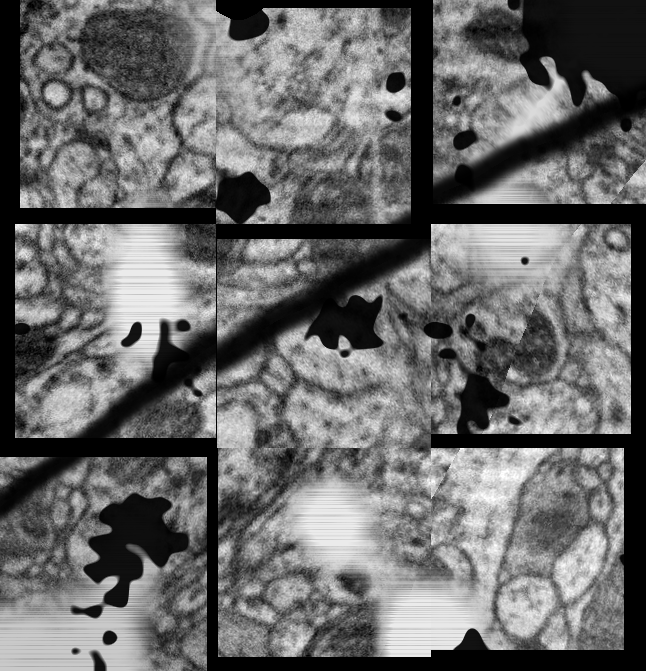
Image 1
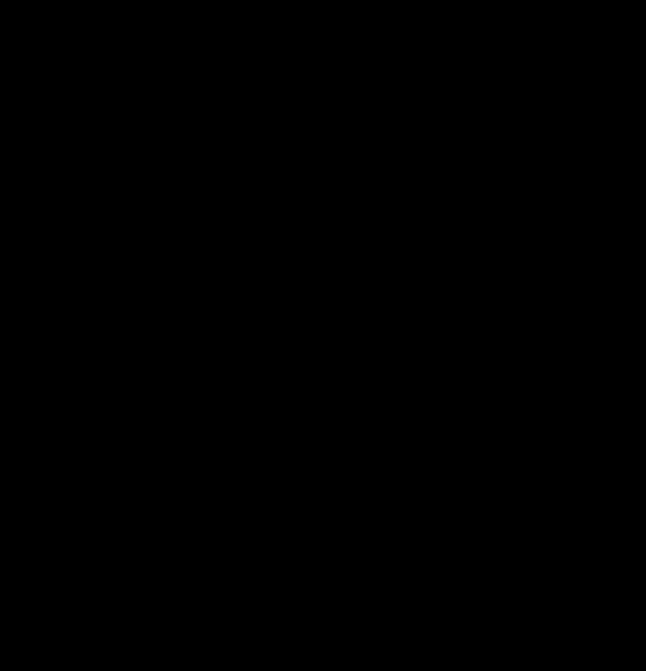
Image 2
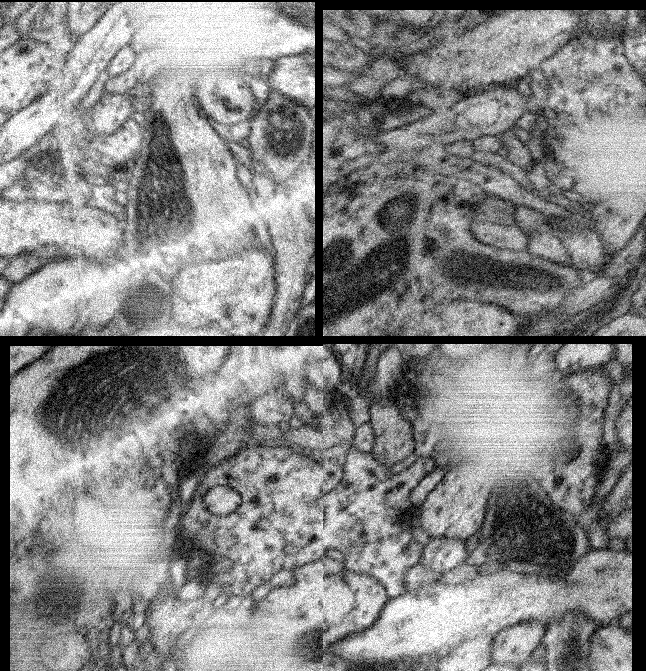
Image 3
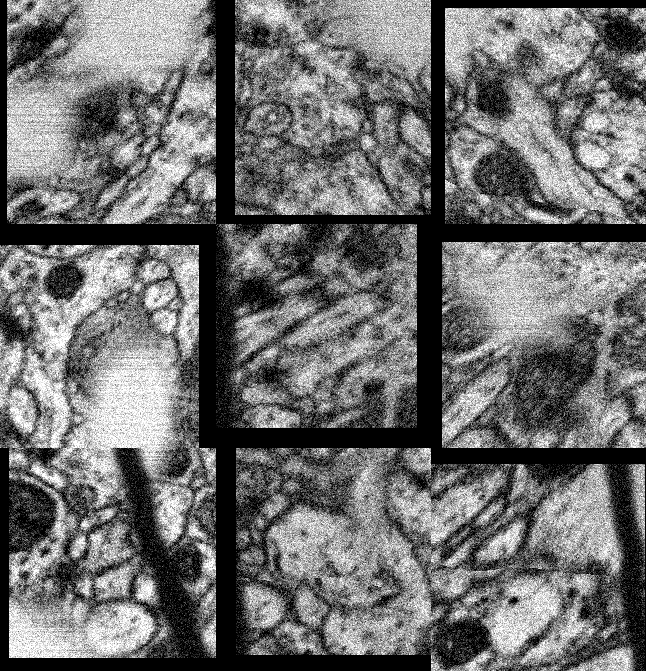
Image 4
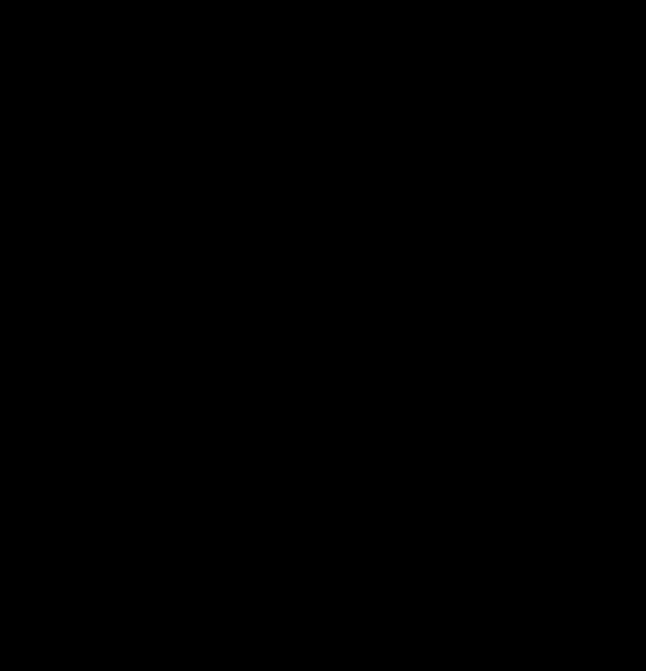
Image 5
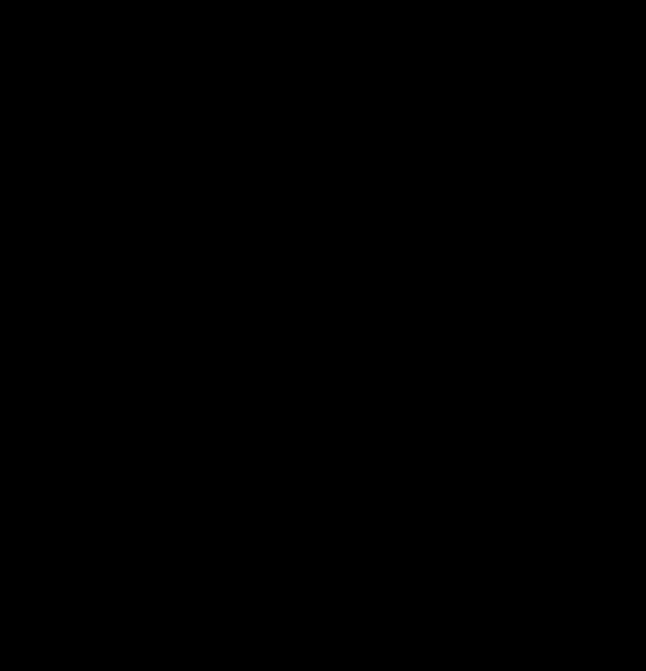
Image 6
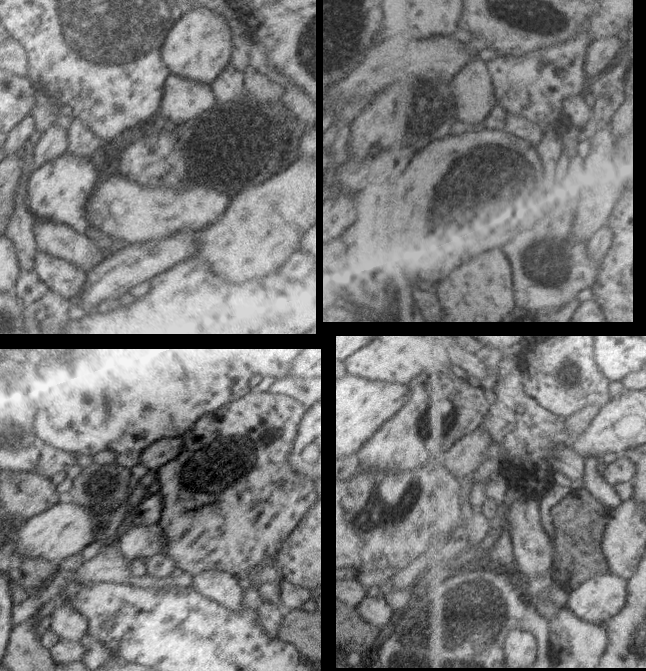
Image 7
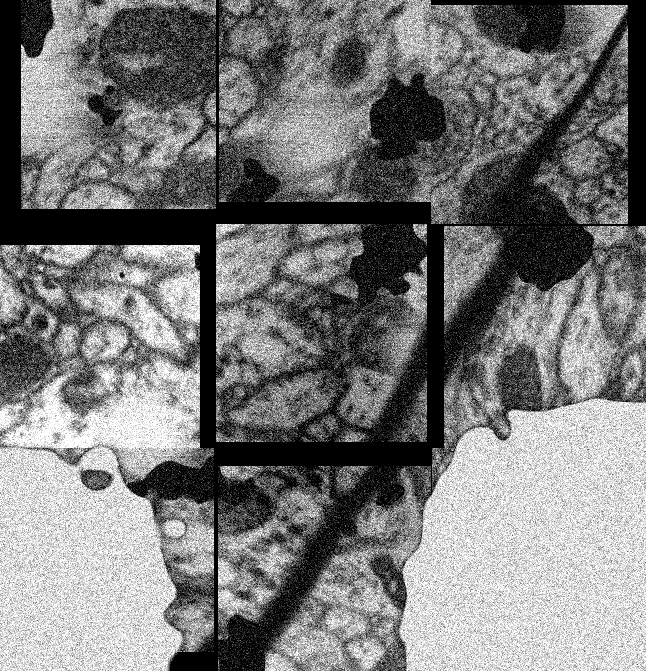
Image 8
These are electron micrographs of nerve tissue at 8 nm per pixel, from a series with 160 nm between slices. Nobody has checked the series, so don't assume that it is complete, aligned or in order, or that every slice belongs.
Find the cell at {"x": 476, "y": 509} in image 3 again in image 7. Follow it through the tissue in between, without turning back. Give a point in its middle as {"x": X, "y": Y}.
{"x": 199, "y": 45}

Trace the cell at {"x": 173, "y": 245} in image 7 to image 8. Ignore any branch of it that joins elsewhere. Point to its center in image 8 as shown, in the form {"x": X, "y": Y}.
{"x": 104, "y": 342}

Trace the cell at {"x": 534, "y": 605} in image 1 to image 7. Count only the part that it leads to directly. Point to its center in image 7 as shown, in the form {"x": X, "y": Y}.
{"x": 602, "y": 599}

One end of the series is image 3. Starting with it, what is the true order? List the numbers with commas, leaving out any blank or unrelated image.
3, 4, 1, 8, 7

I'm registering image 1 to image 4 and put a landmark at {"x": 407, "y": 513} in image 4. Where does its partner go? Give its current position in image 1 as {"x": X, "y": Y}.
{"x": 415, "y": 289}

